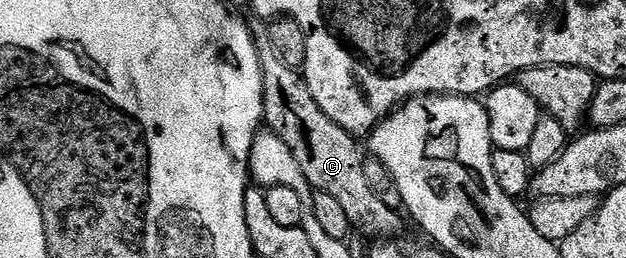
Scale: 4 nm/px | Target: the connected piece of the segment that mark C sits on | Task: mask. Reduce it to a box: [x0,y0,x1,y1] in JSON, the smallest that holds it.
[250,21,404,241]

